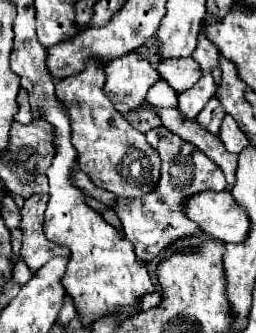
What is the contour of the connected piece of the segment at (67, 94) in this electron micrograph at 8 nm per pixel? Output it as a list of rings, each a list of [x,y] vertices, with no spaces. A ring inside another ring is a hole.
[[[89,60],[79,74],[67,76],[55,84],[55,96],[69,110],[71,144],[77,150],[79,168],[93,180],[95,186],[113,192],[115,198],[133,200],[157,188],[161,176],[161,160],[145,140],[145,134],[129,128],[129,124],[125,124],[125,118],[105,98],[105,94],[101,92],[103,84],[103,64]]]

